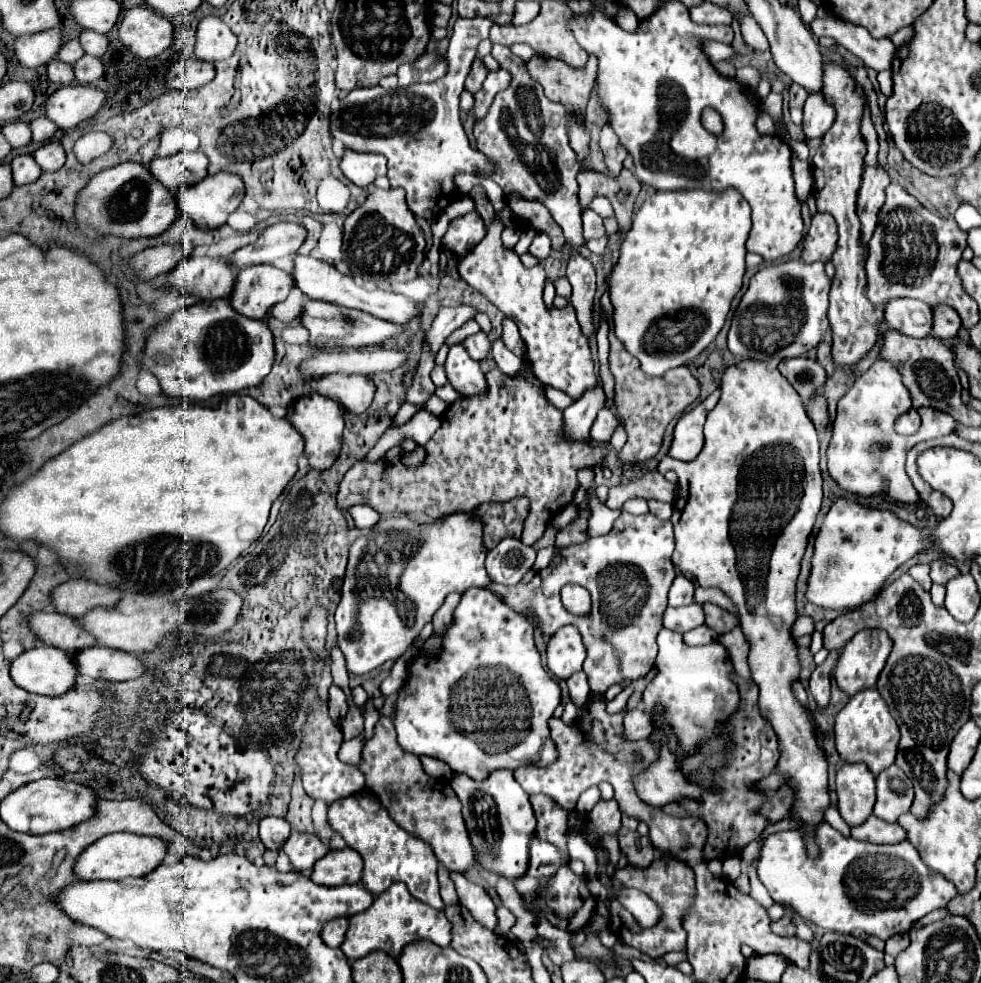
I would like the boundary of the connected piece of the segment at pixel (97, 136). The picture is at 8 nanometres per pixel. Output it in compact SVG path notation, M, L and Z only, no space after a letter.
M90 131L76 141L74 153L80 163L90 163L92 159L102 157L106 151L110 151L110 147L112 147L112 137L108 133Z

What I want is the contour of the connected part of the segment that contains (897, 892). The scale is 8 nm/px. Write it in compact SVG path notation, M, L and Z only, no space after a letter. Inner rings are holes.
M822 823L816 831L816 841L822 849L818 859L810 859L806 855L806 847L802 841L802 833L794 831L780 831L770 835L764 841L760 863L758 863L758 879L768 889L770 897L776 903L792 905L806 921L816 923L826 931L838 933L852 933L854 929L862 929L870 935L880 939L888 939L896 933L906 933L918 919L928 915L930 911L944 909L952 897L956 897L954 885L946 881L946 877L932 877L928 867L924 865L922 857L918 857L918 849L910 845L910 841L902 841L896 845L874 845L866 841L856 841L852 837L842 837L836 829L828 823ZM860 879L876 879L872 883L872 891L862 891L860 895Z

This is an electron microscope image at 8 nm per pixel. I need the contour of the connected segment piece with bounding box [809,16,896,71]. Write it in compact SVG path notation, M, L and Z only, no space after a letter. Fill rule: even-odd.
M833 16L816 17L809 24L809 28L817 37L834 37L838 45L860 57L866 67L874 71L890 71L890 61L896 53L896 47L890 39L874 39L864 27Z

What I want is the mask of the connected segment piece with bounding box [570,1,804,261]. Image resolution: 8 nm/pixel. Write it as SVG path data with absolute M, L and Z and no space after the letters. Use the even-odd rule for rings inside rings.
M668 1L668 3L664 3L662 7L658 7L650 17L646 17L646 19L640 21L640 25L638 25L638 29L636 29L634 33L626 33L626 31L624 31L622 27L618 27L612 19L608 19L598 7L594 7L594 9L592 9L588 15L584 15L584 17L574 15L574 19L572 19L570 25L572 25L574 37L576 37L576 41L580 43L580 47L582 47L584 51L588 51L588 53L592 53L592 55L598 57L598 87L600 87L600 89L598 89L598 95L600 95L602 105L608 109L608 115L610 115L610 123L612 123L614 133L618 133L620 143L622 143L622 145L628 149L628 153L632 153L632 157L634 157L634 173L636 173L636 177L638 177L642 183L654 187L656 191L706 189L706 191L716 191L716 193L718 193L718 191L724 191L724 189L730 189L730 187L736 189L736 191L748 201L748 205L752 207L752 231L750 231L750 237L748 237L748 241L746 241L746 249L748 249L750 253L756 253L756 255L764 257L764 261L776 261L776 259L782 259L782 257L790 255L790 253L796 249L796 245L802 241L802 235L804 235L802 203L800 203L798 197L796 197L794 179L792 179L792 167L790 167L792 151L790 151L788 143L786 143L782 137L778 137L778 135L768 137L768 135L760 135L760 133L756 131L754 119L756 119L758 105L748 97L748 91L746 91L744 85L740 85L740 83L734 81L734 79L726 79L726 77L718 75L718 71L712 67L712 63L708 61L706 53L704 53L702 47L700 47L700 39L714 39L714 41L730 43L732 37L734 37L732 27L730 27L730 25L696 25L696 23L692 23L690 17L688 17L688 7L682 5L680 1ZM704 107L714 107L714 109L722 115L724 125L726 125L726 129L724 129L722 135L712 135L710 131L706 131L706 129L702 127L702 123L700 123L700 113L702 113Z

